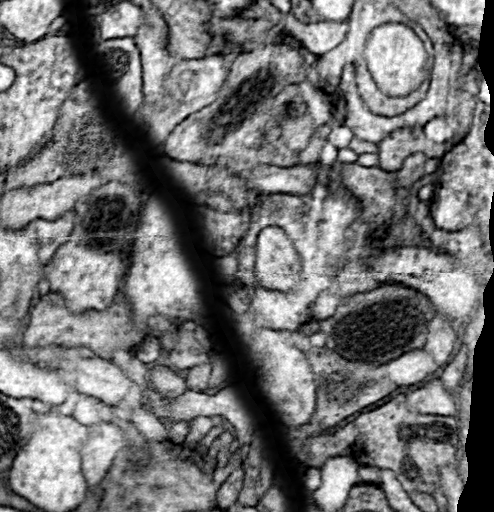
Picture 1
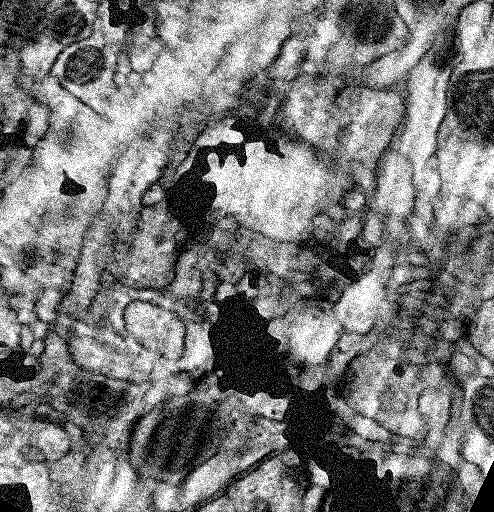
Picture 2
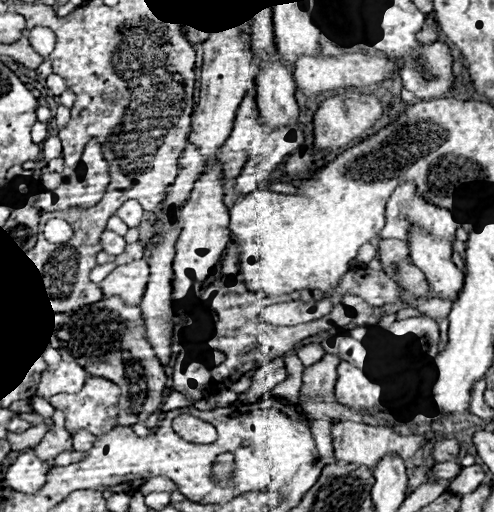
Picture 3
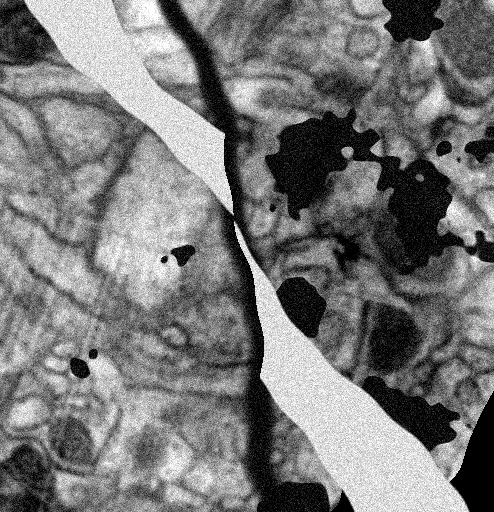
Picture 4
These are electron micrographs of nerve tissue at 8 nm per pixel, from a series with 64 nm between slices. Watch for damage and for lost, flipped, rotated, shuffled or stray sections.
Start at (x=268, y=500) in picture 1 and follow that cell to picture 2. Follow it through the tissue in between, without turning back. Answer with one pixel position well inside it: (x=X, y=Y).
(x=433, y=404)

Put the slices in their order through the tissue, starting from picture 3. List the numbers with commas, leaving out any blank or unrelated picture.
3, 4, 2, 1

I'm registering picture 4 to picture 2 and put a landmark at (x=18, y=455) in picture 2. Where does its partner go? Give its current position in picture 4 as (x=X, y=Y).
(x=470, y=403)

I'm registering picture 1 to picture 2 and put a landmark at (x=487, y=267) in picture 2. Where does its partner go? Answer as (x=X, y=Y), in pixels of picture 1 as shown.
(x=146, y=500)

